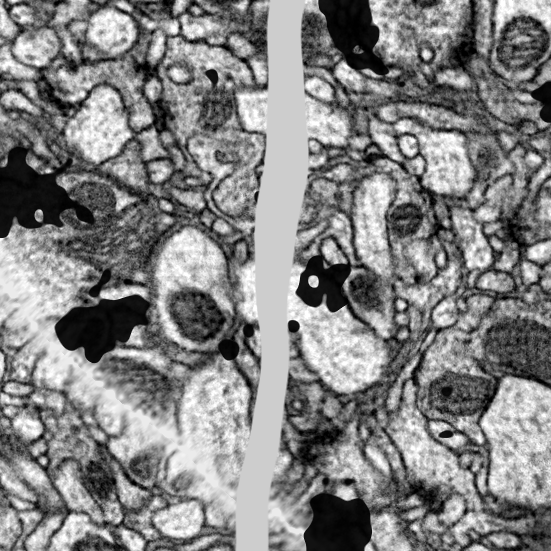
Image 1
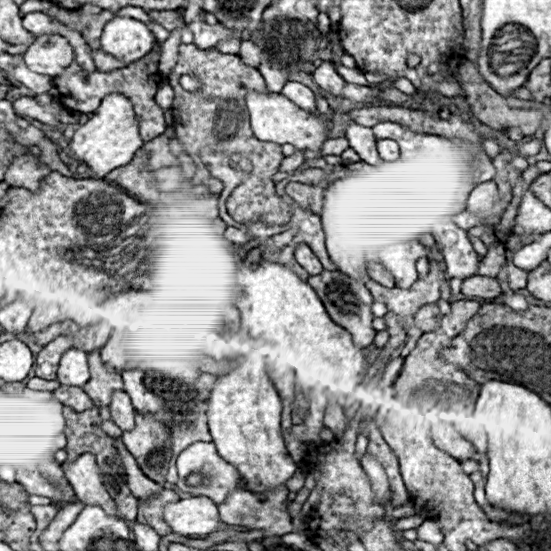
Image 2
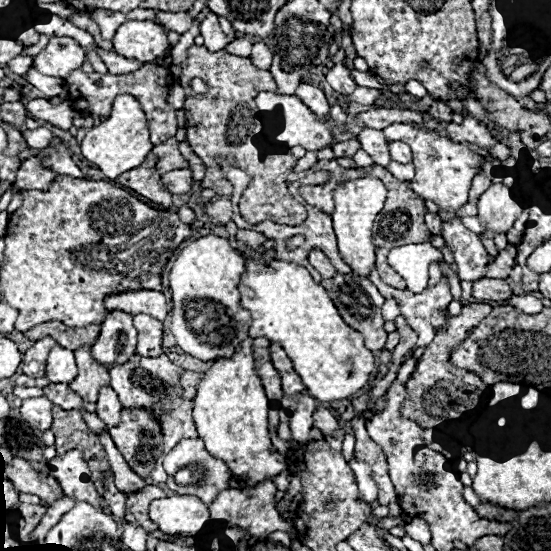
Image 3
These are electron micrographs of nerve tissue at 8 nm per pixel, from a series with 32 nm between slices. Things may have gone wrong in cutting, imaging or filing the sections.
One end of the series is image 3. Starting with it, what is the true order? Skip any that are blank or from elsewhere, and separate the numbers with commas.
3, 2, 1

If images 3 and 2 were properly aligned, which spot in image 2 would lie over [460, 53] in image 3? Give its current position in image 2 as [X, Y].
[448, 51]

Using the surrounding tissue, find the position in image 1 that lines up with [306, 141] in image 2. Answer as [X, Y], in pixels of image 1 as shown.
[330, 136]

